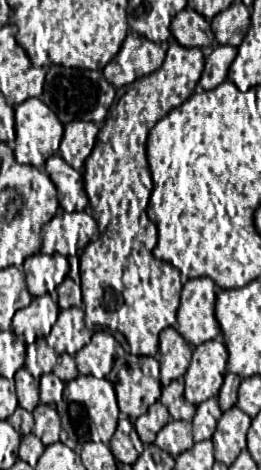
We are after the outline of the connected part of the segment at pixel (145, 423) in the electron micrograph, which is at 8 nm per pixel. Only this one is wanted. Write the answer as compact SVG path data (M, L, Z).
M154 402L146 414L142 414L138 420L136 420L136 432L140 434L140 440L144 444L152 444L156 434L170 422L170 414L168 414L168 408L162 406L160 402Z

